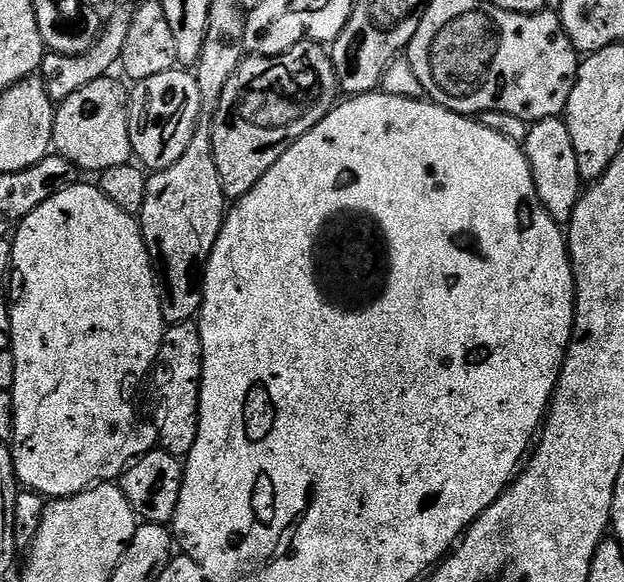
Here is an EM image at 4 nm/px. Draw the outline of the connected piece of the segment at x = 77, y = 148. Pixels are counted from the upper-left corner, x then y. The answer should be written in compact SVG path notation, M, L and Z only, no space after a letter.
M101 76L96 82L88 82L84 90L76 90L72 98L61 101L54 113L53 151L74 164L83 173L101 174L104 170L112 170L112 166L131 163L134 156L130 141L130 93L121 79L120 81L114 79L110 76Z

